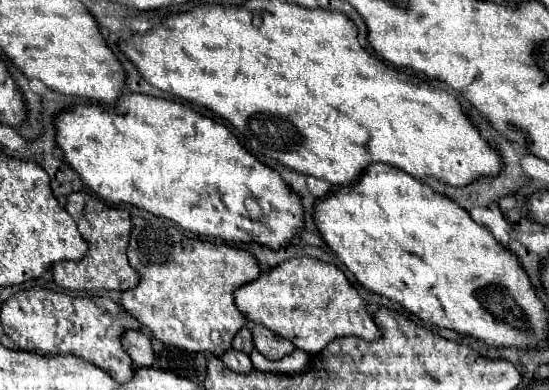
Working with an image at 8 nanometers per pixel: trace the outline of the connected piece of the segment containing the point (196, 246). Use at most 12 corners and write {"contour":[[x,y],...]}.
{"contour":[[132,213],[122,307],[158,341],[222,349],[248,323],[232,293],[246,249]]}

